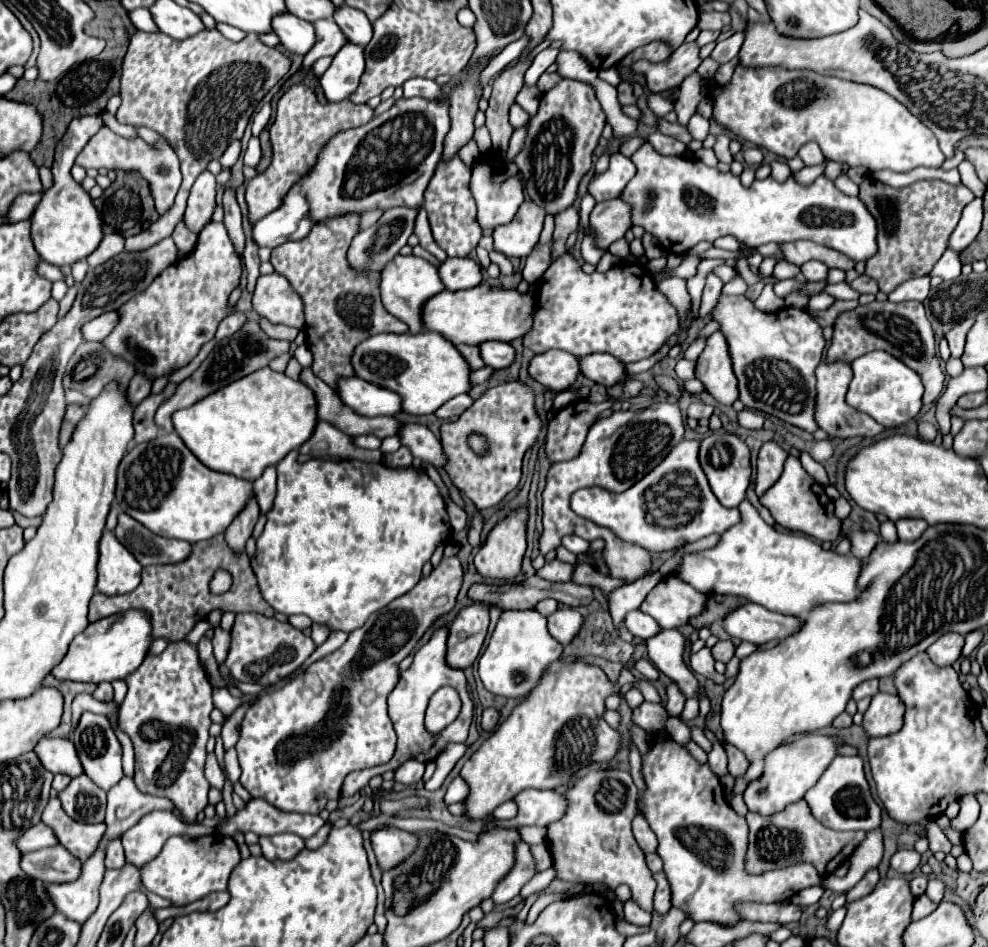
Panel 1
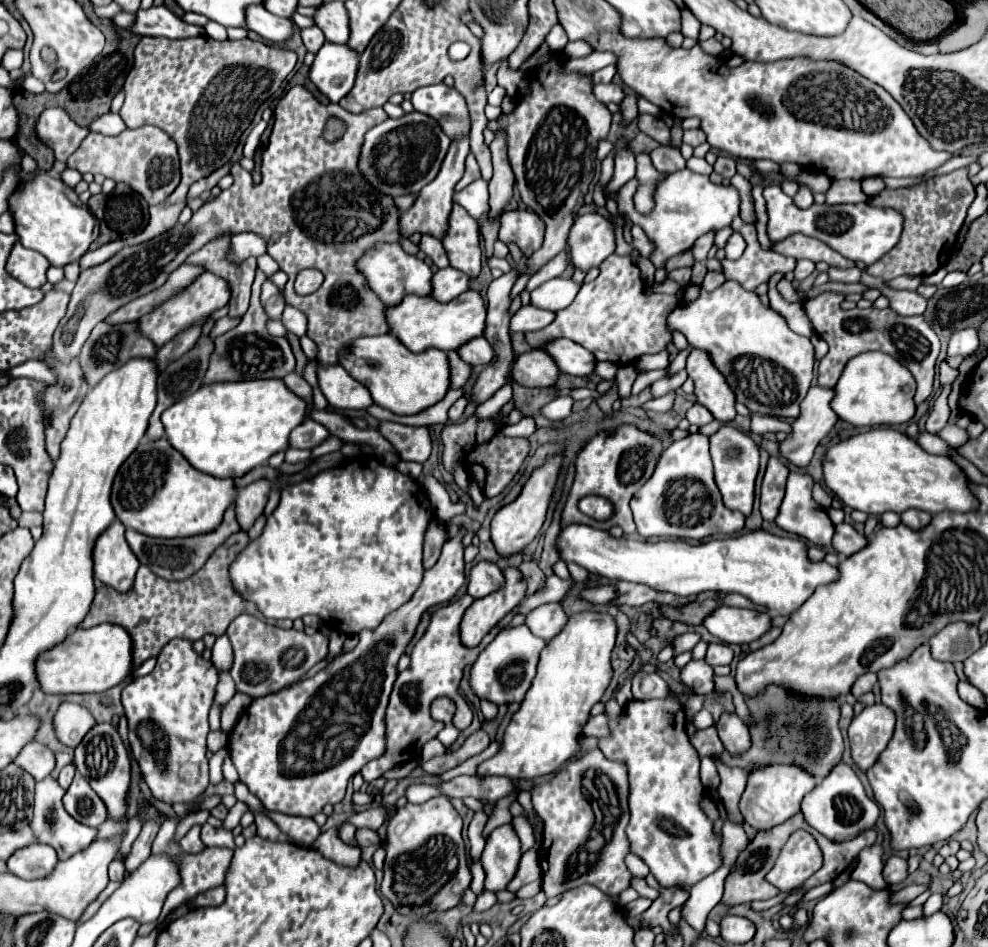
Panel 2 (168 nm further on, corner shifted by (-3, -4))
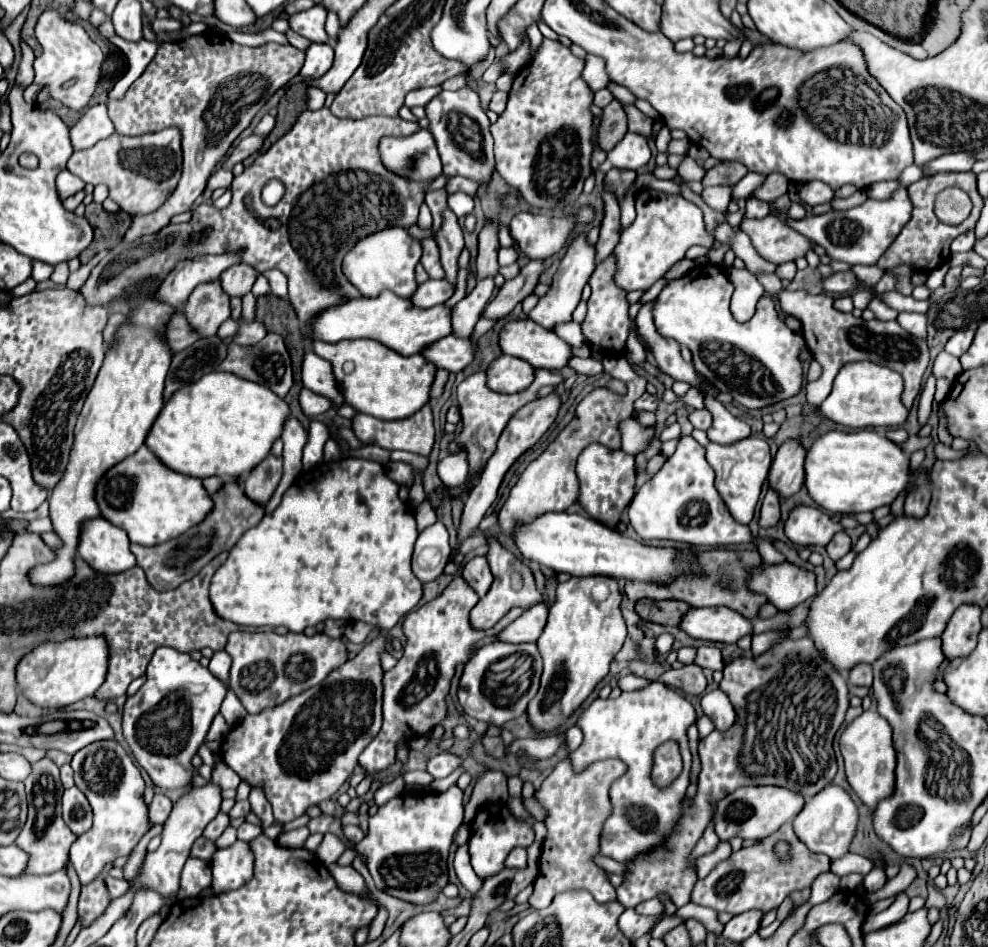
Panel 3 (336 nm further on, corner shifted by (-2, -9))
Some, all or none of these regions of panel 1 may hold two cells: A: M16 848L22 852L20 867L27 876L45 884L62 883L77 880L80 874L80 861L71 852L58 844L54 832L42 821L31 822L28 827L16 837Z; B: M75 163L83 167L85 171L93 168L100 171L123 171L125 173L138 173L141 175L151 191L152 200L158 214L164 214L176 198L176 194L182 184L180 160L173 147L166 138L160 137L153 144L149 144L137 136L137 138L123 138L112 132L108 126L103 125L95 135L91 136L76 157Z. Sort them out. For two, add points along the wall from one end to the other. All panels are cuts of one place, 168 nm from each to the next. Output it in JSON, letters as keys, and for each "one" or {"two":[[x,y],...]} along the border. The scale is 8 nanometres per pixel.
{"A":{"two":[[57,844],[39,848],[22,853]]},"B":"one"}

